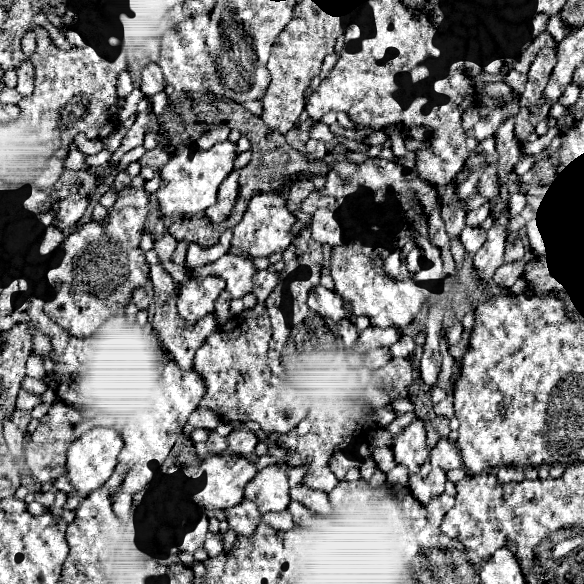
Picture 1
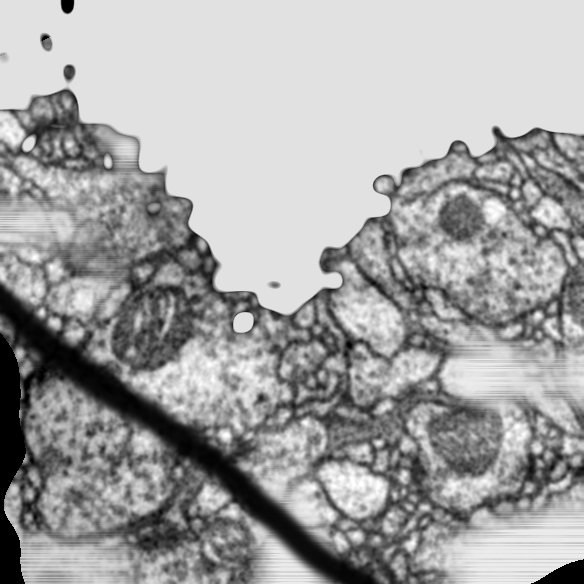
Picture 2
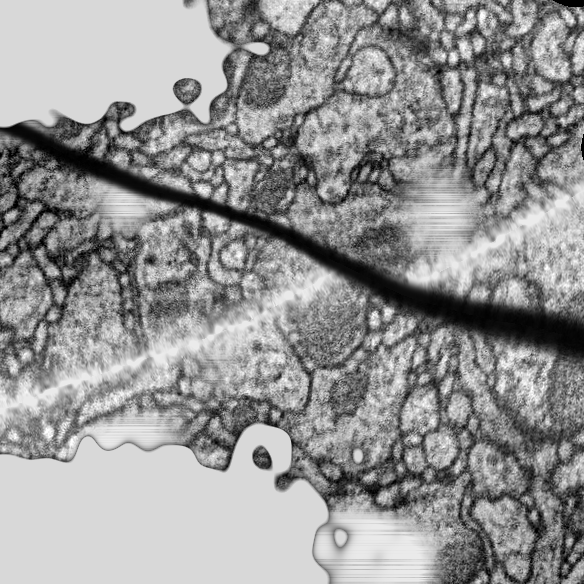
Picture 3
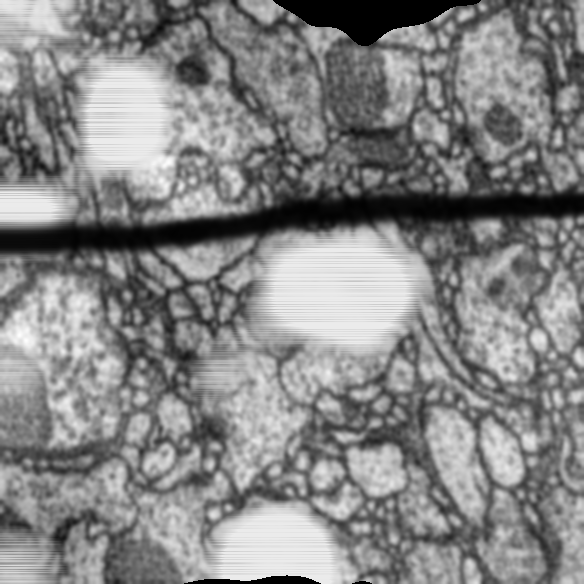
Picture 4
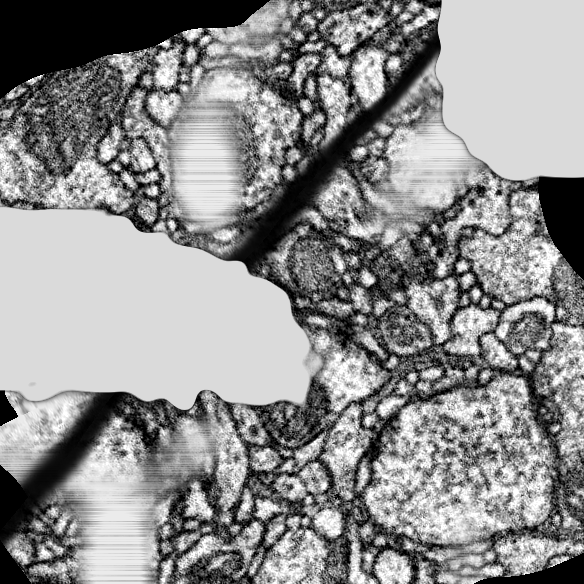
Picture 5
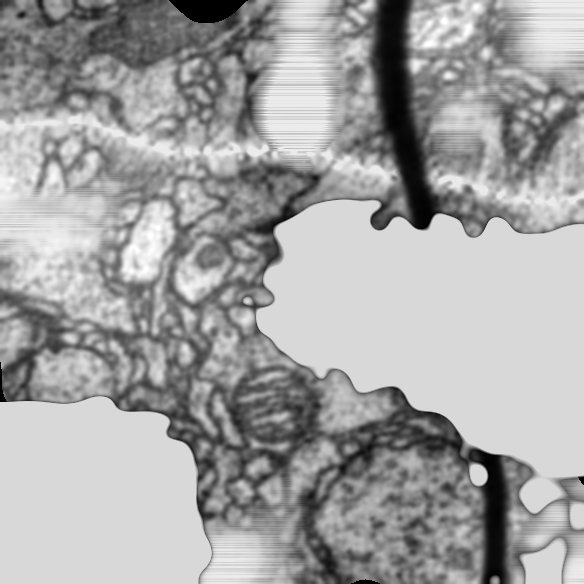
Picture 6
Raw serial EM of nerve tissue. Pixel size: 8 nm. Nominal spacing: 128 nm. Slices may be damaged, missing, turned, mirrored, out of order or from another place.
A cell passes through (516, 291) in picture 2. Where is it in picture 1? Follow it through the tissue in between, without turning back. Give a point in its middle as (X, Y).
(97, 267)

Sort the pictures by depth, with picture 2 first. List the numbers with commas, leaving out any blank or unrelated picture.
2, 6, 5, 1, 4, 3

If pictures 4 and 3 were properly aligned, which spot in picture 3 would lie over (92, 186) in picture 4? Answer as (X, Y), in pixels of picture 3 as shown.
(476, 179)

